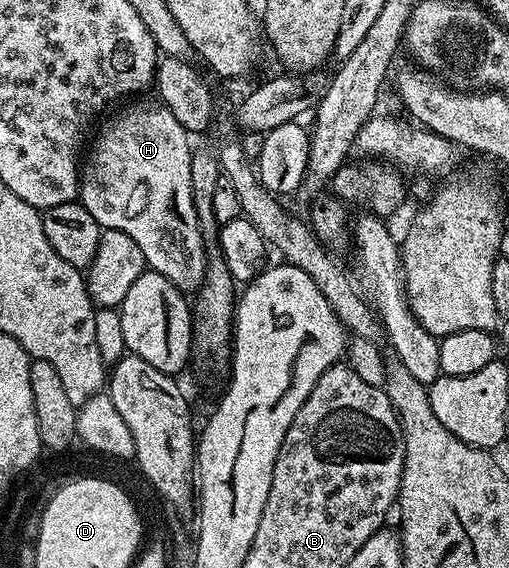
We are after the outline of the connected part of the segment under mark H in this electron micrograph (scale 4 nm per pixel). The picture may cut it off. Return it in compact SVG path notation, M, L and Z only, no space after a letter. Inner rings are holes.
M142 97L138 99L138 107L133 102L124 107L101 129L92 147L80 177L79 200L99 228L120 229L131 237L144 254L149 270L168 278L184 293L195 292L206 276L208 247L200 233L192 197L191 153L194 147L191 136L182 135L184 127L159 100Z

